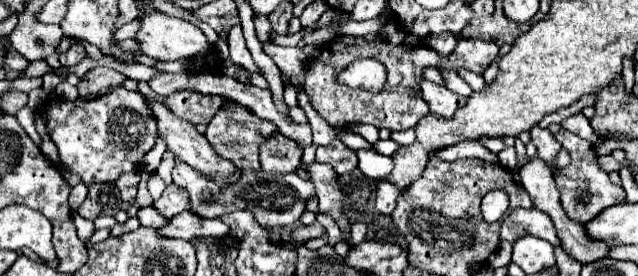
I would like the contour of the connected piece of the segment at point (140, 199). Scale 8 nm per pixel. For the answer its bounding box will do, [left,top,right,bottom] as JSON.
[126,172,156,217]

